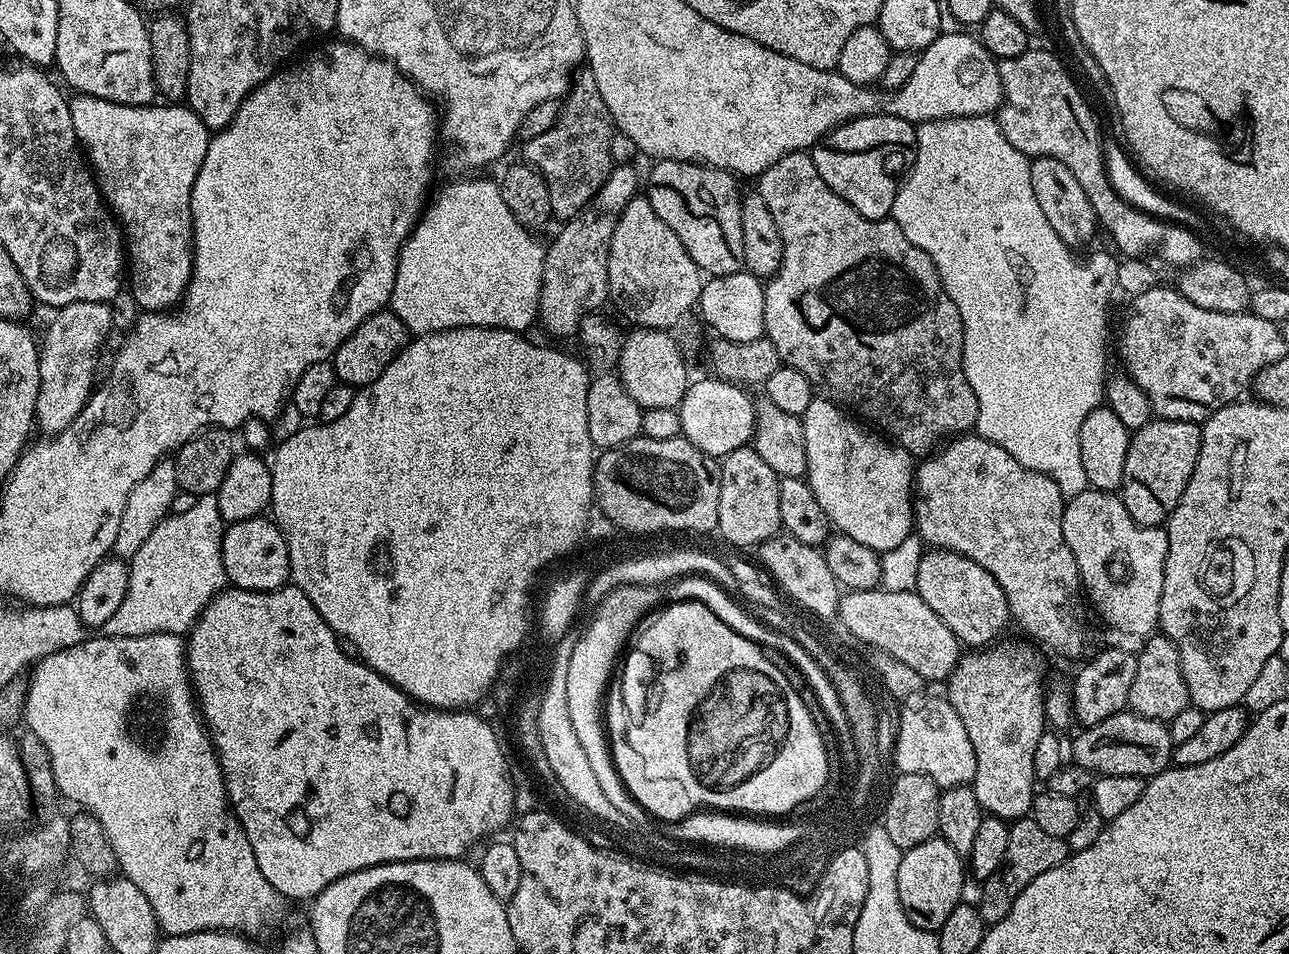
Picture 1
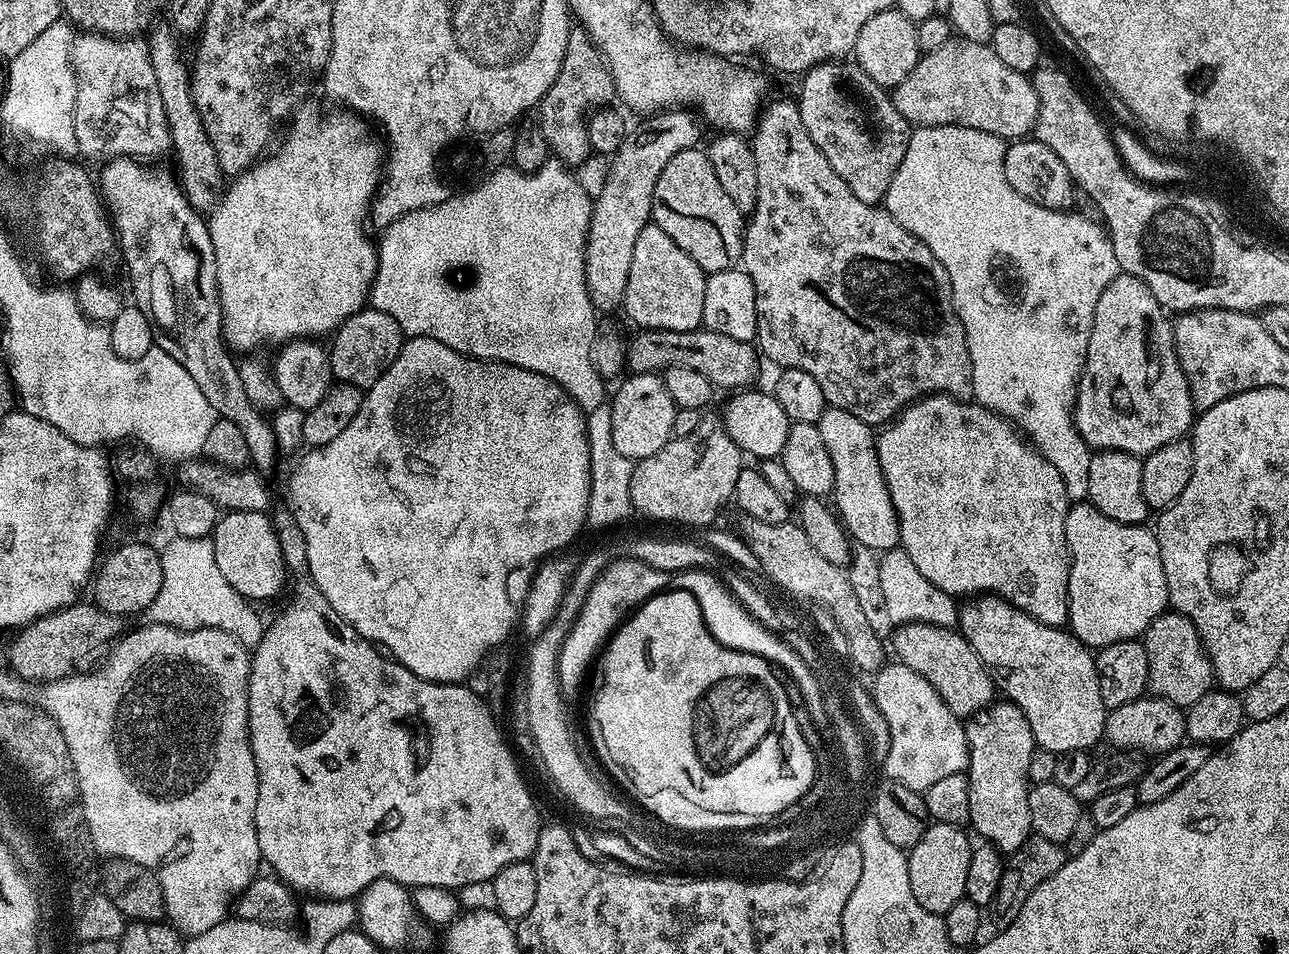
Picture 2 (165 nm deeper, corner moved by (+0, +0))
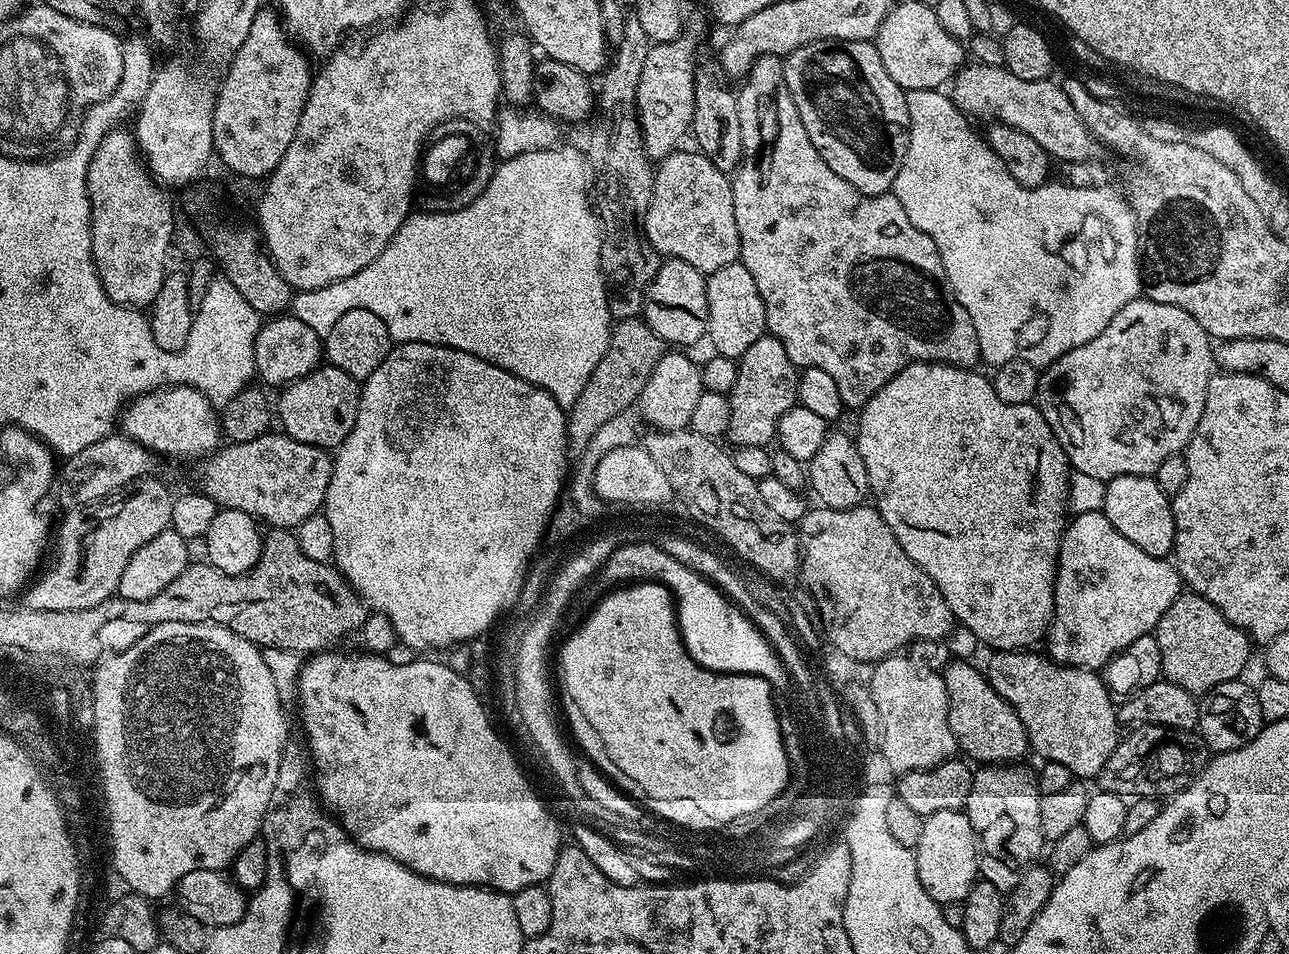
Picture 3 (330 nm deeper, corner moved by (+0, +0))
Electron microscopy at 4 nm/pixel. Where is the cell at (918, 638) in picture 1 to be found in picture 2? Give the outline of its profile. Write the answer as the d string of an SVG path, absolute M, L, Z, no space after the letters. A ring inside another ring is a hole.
M901 624L895 629L890 644L896 647L895 659L901 664L910 666L950 706L955 716L971 718L981 715L988 705L993 703L998 689L992 679L987 664L978 658L978 654L970 646L970 642L955 627L943 628L940 625L930 624Z

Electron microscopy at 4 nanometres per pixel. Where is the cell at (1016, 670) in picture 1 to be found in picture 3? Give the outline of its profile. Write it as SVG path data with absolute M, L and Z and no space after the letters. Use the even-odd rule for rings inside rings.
M1013 762L977 767L972 774L970 798L966 798L963 806L963 811L970 818L970 826L974 826L980 851L979 875L986 882L994 882L994 886L1005 894L1018 886L1024 871L1033 867L1035 860L1032 859L1046 848L1036 772L1024 766Z

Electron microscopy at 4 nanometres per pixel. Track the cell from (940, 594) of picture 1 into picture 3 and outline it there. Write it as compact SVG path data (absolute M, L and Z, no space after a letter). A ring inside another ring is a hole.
M1017 650L1014 652L996 652L993 660L986 667L986 675L989 684L994 686L994 690L1009 704L1018 714L1018 718L1022 722L1022 726L1028 735L1028 743L1033 753L1037 752L1040 758L1044 760L1053 760L1054 762L1062 762L1062 766L1066 766L1066 770L1070 770L1073 777L1088 778L1084 776L1099 777L1102 766L1106 766L1106 758L1110 758L1110 754L1116 749L1118 739L1118 708L1114 703L1112 695L1106 690L1103 679L1091 668L1070 668L1067 664L1058 664L1055 660L1047 655L1039 656L1036 650Z

